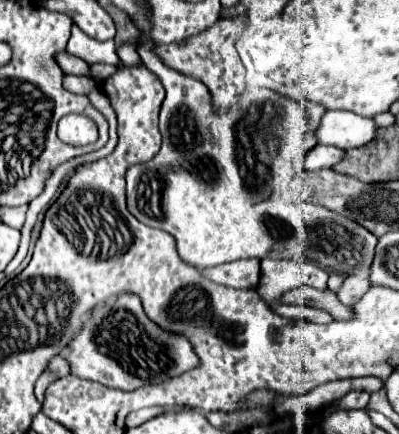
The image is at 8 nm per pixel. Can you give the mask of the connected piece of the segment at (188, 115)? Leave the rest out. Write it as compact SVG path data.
M148 21L140 29L140 57L146 69L156 73L166 91L160 109L162 149L152 161L128 169L128 211L140 223L174 235L180 257L198 269L234 259L308 257L328 271L344 273L344 277L362 271L362 279L368 279L378 243L370 231L326 207L280 201L268 181L268 175L276 173L274 167L294 163L294 155L302 159L306 151L318 145L316 129L326 107L318 105L316 123L310 123L300 101L272 89L252 89L234 109L220 115L214 111L208 89L200 81L184 77L158 61L152 53L154 43L144 37L146 31Z

